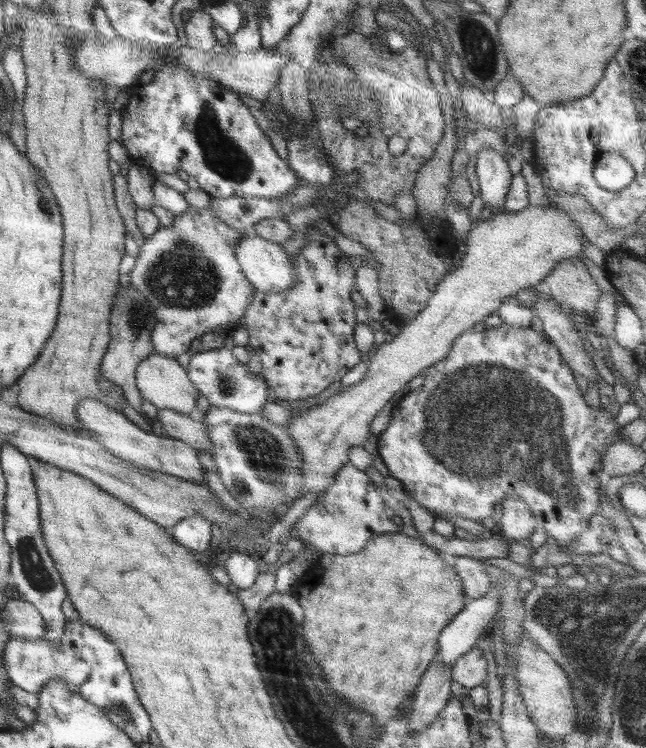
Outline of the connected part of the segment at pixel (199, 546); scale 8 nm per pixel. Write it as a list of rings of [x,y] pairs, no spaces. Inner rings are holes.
[[[202,513],[184,518],[173,529],[172,538],[193,553],[202,553],[211,544],[212,522],[206,520]]]

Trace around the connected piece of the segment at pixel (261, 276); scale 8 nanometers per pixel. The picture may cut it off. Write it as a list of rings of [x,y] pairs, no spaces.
[[[246,233],[238,239],[234,254],[246,280],[262,292],[276,293],[290,289],[296,281],[296,272],[290,256],[281,244],[261,236]]]

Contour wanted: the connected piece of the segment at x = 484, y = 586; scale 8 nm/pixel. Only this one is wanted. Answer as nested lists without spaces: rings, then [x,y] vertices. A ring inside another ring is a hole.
[[[458,556],[452,566],[461,578],[466,604],[487,594],[491,579],[488,577],[488,573],[484,571],[484,565],[478,559]]]

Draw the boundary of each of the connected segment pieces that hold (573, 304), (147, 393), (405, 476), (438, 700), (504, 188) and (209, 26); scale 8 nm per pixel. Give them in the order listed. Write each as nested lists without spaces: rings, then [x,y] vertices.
[[[576,258],[560,259],[541,285],[561,304],[584,317],[591,317],[601,290],[583,261]]]
[[[156,352],[150,353],[150,356],[146,360],[142,360],[136,368],[135,385],[143,400],[148,400],[158,409],[197,415],[196,400],[198,400],[199,390],[192,384],[187,369],[182,367],[174,357],[167,357]]]
[[[502,324],[496,328],[476,332],[474,328],[464,331],[454,339],[446,358],[424,370],[424,385],[418,389],[410,389],[399,395],[398,405],[392,410],[392,416],[386,430],[377,438],[377,450],[390,476],[401,481],[406,492],[424,507],[441,518],[448,519],[448,514],[460,518],[480,522],[492,514],[495,505],[506,496],[518,496],[530,506],[537,523],[558,545],[569,546],[578,534],[585,532],[589,519],[601,510],[600,487],[605,479],[601,470],[602,457],[606,449],[619,439],[616,432],[616,416],[608,412],[594,412],[578,390],[574,373],[562,358],[558,347],[546,336],[545,332],[536,332],[534,328],[515,328],[510,324]]]
[[[433,661],[420,677],[414,696],[414,705],[408,717],[408,730],[424,730],[440,714],[453,696],[450,690],[452,670]]]
[[[480,150],[478,158],[476,158],[476,176],[478,177],[478,192],[480,193],[480,199],[486,202],[485,208],[487,215],[492,215],[498,212],[506,212],[502,210],[502,206],[505,206],[506,195],[508,195],[509,189],[512,185],[513,175],[510,172],[509,164],[504,160],[504,156],[496,150]]]
[[[203,10],[193,11],[188,21],[184,23],[186,46],[201,52],[211,52],[217,43],[214,37],[212,18]]]

